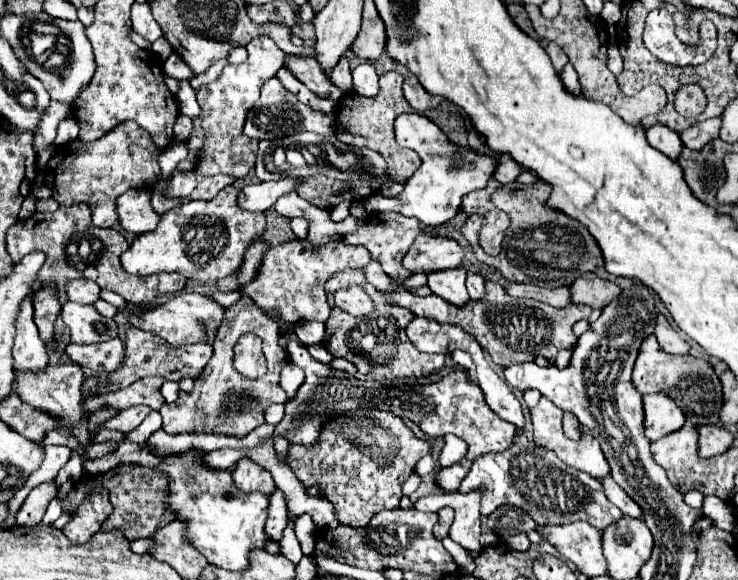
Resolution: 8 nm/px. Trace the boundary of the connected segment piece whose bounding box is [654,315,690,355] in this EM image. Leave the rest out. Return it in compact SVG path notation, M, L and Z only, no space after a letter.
M658 315L656 319L656 329L654 329L654 335L660 343L660 347L666 351L666 353L688 353L688 343L678 335L678 331L668 323L668 319L664 315Z

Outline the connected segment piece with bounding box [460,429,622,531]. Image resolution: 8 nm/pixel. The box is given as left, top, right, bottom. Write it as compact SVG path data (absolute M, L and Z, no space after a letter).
M516 429L512 447L486 453L474 459L466 483L460 485L460 493L482 491L480 515L490 515L500 505L516 505L526 511L538 525L564 525L574 521L588 521L596 529L606 529L606 525L618 521L622 513L610 505L602 493L602 483L578 469L566 467L558 457L534 441L526 439L522 429Z

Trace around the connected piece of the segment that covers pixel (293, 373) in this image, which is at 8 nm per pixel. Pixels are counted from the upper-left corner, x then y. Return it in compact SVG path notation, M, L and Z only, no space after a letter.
M288 363L284 369L282 369L282 389L286 391L287 401L290 401L294 395L296 395L296 389L304 383L304 373L300 367Z

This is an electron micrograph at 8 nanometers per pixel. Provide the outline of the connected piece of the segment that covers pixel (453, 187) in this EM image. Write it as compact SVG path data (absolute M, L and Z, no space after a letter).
M404 113L396 119L396 141L402 147L414 149L420 155L422 165L410 179L406 179L400 195L382 197L380 193L372 193L364 201L370 213L390 209L406 217L416 217L420 223L428 227L440 227L450 219L454 219L454 215L460 209L460 201L466 193L486 187L496 167L496 161L488 155L478 155L468 147L452 145L436 123L418 113Z

